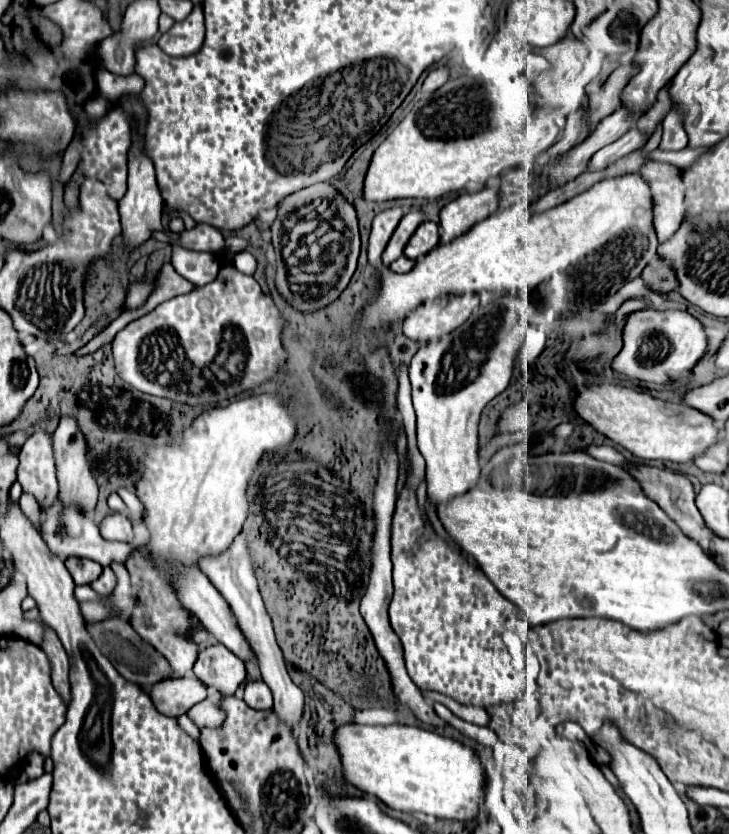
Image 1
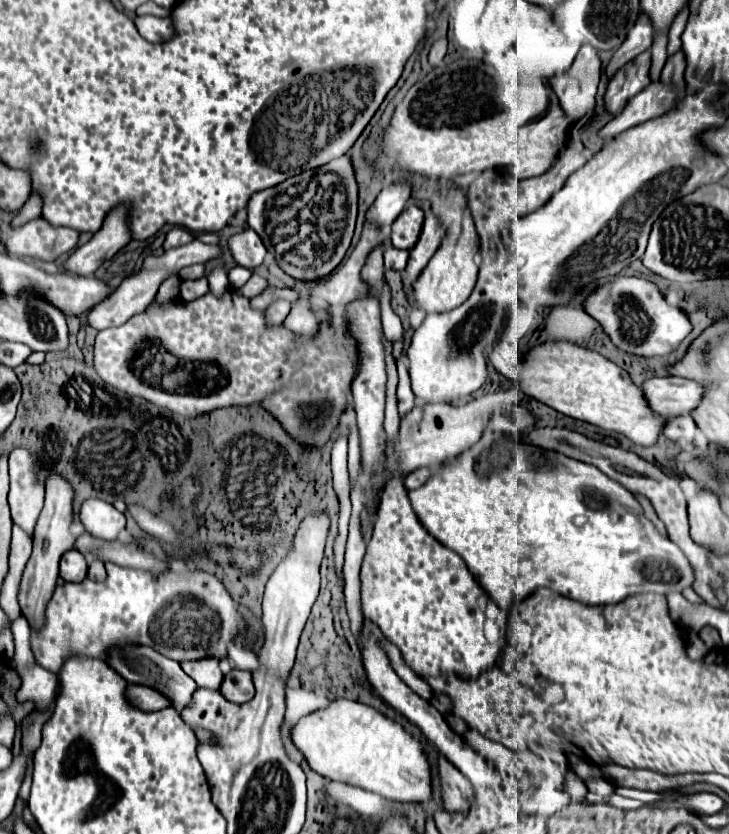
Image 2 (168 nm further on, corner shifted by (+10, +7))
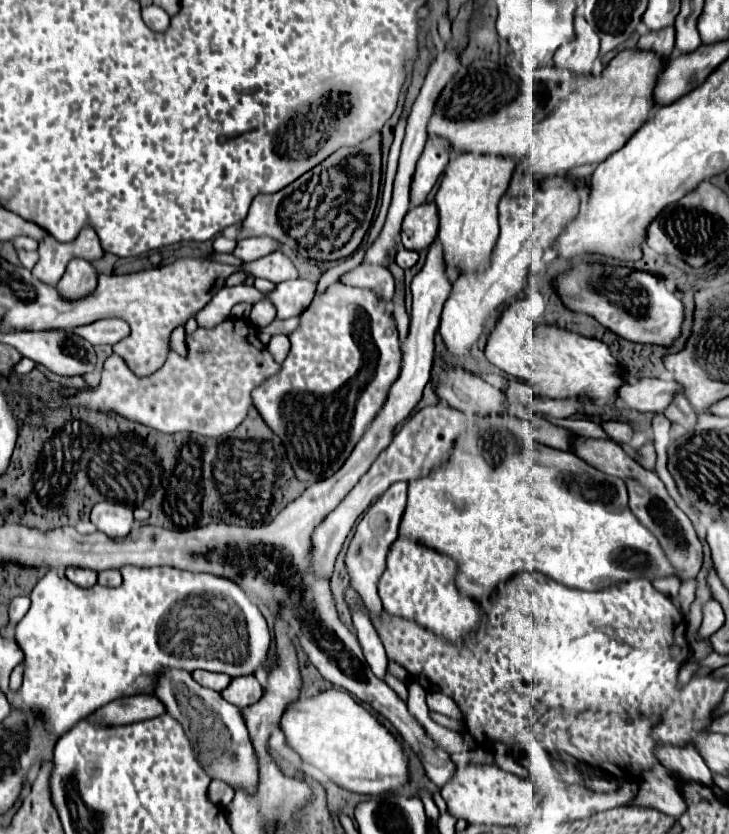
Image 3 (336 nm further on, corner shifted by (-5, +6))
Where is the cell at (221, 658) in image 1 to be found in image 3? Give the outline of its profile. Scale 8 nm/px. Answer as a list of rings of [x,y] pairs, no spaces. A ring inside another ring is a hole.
[[[195,670],[191,672],[193,680],[205,688],[211,688],[211,690],[217,690],[221,692],[223,688],[229,686],[229,676],[227,674],[217,674],[217,672],[205,672],[205,670]]]

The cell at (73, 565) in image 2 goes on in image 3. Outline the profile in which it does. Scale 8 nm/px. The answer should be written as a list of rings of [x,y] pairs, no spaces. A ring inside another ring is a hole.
[[[67,568],[65,576],[75,584],[83,588],[91,588],[97,584],[97,574],[93,570],[79,570],[79,568]]]

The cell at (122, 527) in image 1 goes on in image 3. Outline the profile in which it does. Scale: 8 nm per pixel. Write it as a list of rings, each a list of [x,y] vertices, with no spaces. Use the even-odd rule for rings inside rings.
[[[99,502],[91,510],[91,522],[97,526],[99,532],[115,538],[123,538],[131,532],[133,526],[133,510],[123,504],[113,502]]]

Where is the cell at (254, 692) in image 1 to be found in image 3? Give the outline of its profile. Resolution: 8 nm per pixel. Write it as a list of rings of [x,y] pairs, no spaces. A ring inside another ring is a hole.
[[[241,676],[241,678],[231,678],[229,686],[221,692],[221,696],[239,708],[247,708],[259,702],[259,698],[263,696],[263,690],[255,676]]]

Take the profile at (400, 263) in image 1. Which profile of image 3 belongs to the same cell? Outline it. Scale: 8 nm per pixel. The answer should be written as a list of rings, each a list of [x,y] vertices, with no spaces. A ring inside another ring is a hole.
[[[399,248],[399,252],[397,252],[397,264],[403,268],[403,270],[407,270],[407,268],[411,268],[411,266],[415,266],[415,262],[417,262],[417,252],[411,252],[411,250],[405,250],[405,248]]]

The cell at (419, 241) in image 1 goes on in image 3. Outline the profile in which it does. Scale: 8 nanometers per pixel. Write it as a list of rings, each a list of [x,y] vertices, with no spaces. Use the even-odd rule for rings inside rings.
[[[433,202],[411,208],[401,224],[401,242],[407,250],[421,252],[433,244],[439,232],[437,206]]]

